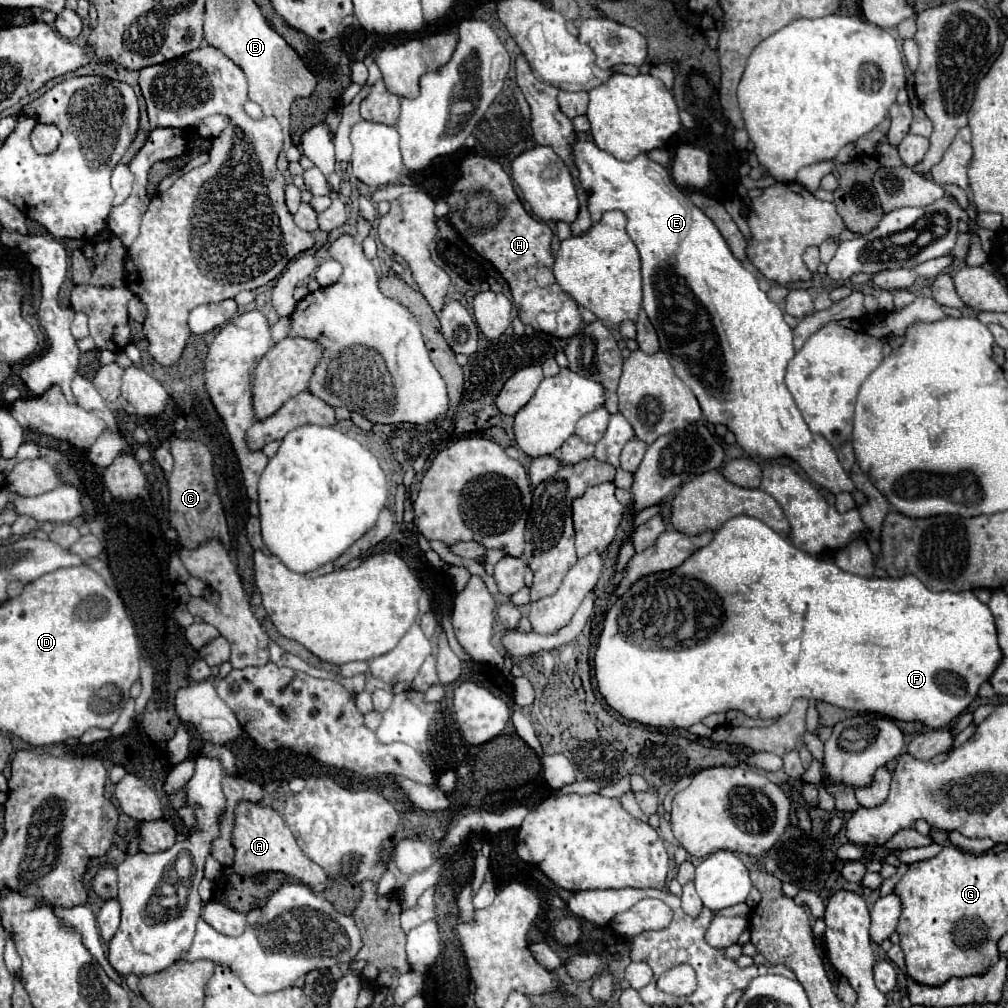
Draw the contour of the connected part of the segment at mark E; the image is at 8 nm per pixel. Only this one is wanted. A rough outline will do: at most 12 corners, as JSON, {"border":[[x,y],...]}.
{"border":[[576,133],[598,223],[628,219],[642,307],[750,457],[852,485],[784,383],[792,329],[668,169]]}

